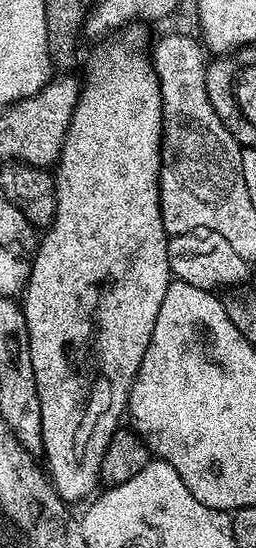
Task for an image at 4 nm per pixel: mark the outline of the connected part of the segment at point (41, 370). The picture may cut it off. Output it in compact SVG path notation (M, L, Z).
M133 22L123 29L115 38L105 39L96 48L96 53L92 56L92 65L89 66L88 84L86 80L86 87L80 93L80 100L76 103L76 109L72 115L72 120L68 123L68 127L64 134L64 145L60 147L60 159L54 168L54 179L56 181L56 213L52 219L51 224L48 225L46 231L39 237L38 245L35 247L34 253L36 257L31 257L30 271L28 273L28 282L24 286L22 293L22 307L26 314L26 326L28 327L28 345L30 346L30 362L34 366L34 382L38 386L38 406L40 407L40 417L42 418L42 442L44 447L42 449L42 457L48 463L46 465L46 475L52 482L52 488L60 496L61 500L65 502L73 502L72 500L80 500L83 496L91 497L93 495L92 487L97 487L100 479L100 467L102 466L102 454L106 454L106 446L112 440L112 436L116 429L121 427L122 420L120 415L125 415L128 407L128 395L132 389L134 378L138 374L138 370L144 365L144 355L150 346L150 338L154 334L154 322L158 322L158 310L162 310L162 298L166 298L166 290L169 284L173 283L174 277L172 274L172 267L168 261L168 242L169 234L164 229L164 222L162 220L162 210L160 209L160 137L164 135L164 119L162 118L162 94L160 93L160 79L156 77L156 70L152 66L151 59L145 55L148 44L148 32L139 23Z

